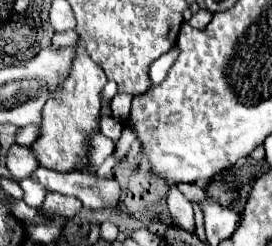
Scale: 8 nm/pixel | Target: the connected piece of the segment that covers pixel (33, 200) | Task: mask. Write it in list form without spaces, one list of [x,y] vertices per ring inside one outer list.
[[[31,178],[21,180],[19,186],[23,188],[23,198],[25,198],[25,202],[27,202],[29,206],[39,208],[39,206],[43,204],[43,198],[45,198],[45,194],[47,194],[47,190],[45,190],[43,186],[37,186],[37,182],[33,182]]]

